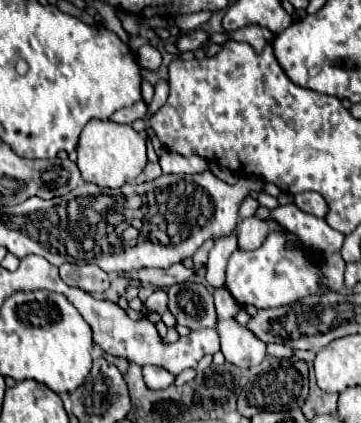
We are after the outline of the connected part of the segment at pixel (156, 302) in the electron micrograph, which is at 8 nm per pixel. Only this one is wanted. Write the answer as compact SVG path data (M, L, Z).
M162 289L154 291L154 293L148 297L148 301L146 301L144 305L146 305L148 311L162 315L162 313L168 309L168 295L166 295L166 291L162 291Z

